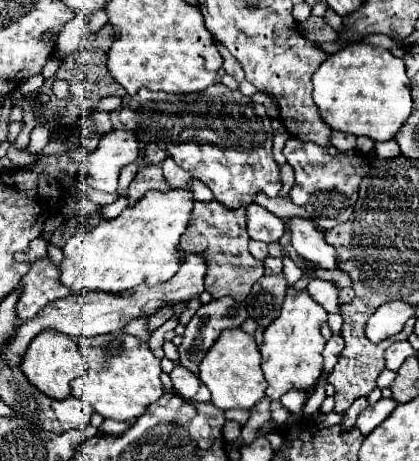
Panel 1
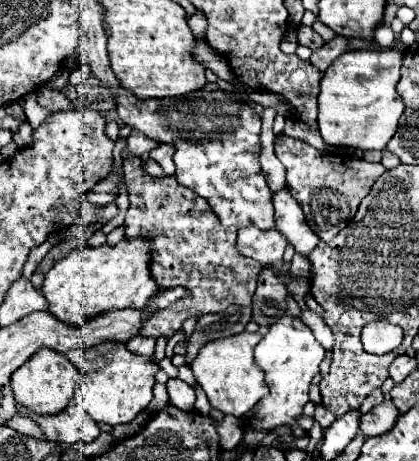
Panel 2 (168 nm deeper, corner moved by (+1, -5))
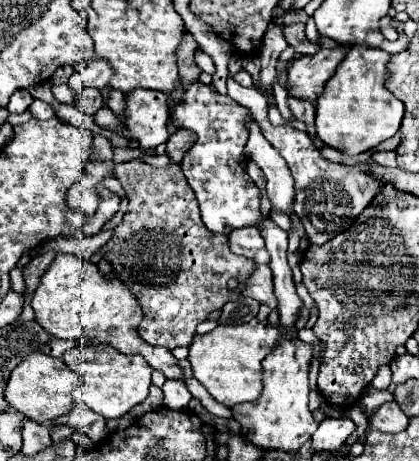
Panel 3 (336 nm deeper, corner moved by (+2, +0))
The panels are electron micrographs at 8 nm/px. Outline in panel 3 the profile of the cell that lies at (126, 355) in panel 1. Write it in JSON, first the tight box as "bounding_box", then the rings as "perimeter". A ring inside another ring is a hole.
{"bounding_box":[62,343,152,419],"perimeter":[[[96,343],[96,345],[76,345],[62,355],[64,363],[76,371],[82,379],[82,385],[72,393],[74,401],[88,405],[94,413],[110,419],[126,415],[134,405],[142,403],[148,397],[152,367],[142,359],[142,355],[124,355],[118,349]]]}

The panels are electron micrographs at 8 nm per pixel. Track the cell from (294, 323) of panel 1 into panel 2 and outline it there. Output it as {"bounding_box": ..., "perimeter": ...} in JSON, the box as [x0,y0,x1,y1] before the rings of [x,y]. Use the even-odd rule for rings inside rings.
{"bounding_box":[243,316,325,438],"perimeter":[[[281,316],[271,328],[269,332],[263,336],[263,340],[255,346],[255,360],[259,362],[259,366],[265,372],[265,382],[269,386],[269,396],[265,396],[263,400],[259,400],[259,404],[247,412],[243,416],[243,426],[247,430],[277,430],[281,426],[289,426],[291,434],[295,438],[303,438],[307,436],[307,432],[297,424],[297,418],[303,414],[303,406],[309,402],[309,386],[315,374],[319,374],[319,364],[325,358],[325,348],[315,340],[313,332],[301,322],[301,318],[291,318],[291,316]]]}

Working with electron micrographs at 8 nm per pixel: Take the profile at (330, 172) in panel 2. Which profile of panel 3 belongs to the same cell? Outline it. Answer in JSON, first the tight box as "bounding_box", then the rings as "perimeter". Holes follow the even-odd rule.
{"bounding_box":[228,75,380,245],"perimeter":[[[232,75],[228,79],[228,97],[232,97],[236,103],[242,103],[244,107],[248,107],[252,111],[254,121],[260,123],[264,137],[286,159],[286,163],[292,171],[292,177],[296,181],[294,211],[296,211],[298,219],[302,221],[310,243],[322,245],[336,233],[342,233],[344,229],[348,229],[350,223],[362,213],[362,209],[374,199],[374,195],[378,193],[378,187],[380,187],[378,179],[374,179],[374,175],[368,175],[366,165],[358,163],[358,165],[348,167],[348,165],[330,163],[328,159],[322,159],[320,151],[310,141],[308,133],[292,129],[292,127],[272,127],[268,121],[268,115],[266,115],[264,95],[258,89],[246,89],[246,87],[238,85],[232,79]]]}

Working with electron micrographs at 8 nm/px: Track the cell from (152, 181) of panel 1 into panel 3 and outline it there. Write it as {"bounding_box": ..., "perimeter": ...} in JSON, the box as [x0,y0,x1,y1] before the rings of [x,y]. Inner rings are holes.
{"bounding_box":[102,159,270,349],"perimeter":[[[132,159],[128,163],[120,163],[114,167],[114,175],[120,179],[126,195],[128,195],[128,211],[124,213],[122,223],[114,229],[114,237],[102,247],[102,257],[106,257],[114,271],[120,275],[124,283],[134,291],[138,297],[144,319],[138,327],[138,335],[152,343],[152,345],[162,345],[168,349],[180,347],[180,345],[190,345],[196,333],[196,325],[202,323],[210,313],[220,311],[222,305],[230,299],[230,289],[228,281],[234,277],[238,283],[248,281],[248,277],[254,271],[254,263],[270,263],[264,239],[258,229],[254,227],[244,227],[238,231],[232,231],[228,237],[226,235],[214,235],[212,231],[206,229],[206,225],[200,219],[198,211],[198,201],[194,199],[194,191],[190,191],[190,185],[186,183],[186,177],[180,171],[180,165],[170,163],[164,169],[152,167],[144,163],[142,159]]]}

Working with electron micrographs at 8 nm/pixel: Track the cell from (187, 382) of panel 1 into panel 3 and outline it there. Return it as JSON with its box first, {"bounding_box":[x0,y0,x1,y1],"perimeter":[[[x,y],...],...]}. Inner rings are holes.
{"bounding_box":[162,379,192,409],"perimeter":[[[166,379],[166,383],[162,385],[162,391],[164,391],[164,405],[168,409],[186,409],[192,399],[186,385],[178,379]]]}

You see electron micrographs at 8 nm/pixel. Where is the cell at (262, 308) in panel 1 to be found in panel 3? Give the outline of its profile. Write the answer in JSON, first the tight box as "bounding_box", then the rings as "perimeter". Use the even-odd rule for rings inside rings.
{"bounding_box":[244,265,278,309],"perimeter":[[[256,265],[254,273],[250,275],[250,279],[246,281],[246,289],[244,293],[252,299],[256,299],[258,303],[268,305],[270,309],[278,307],[278,299],[274,295],[274,283],[272,283],[272,271],[268,265]]]}

